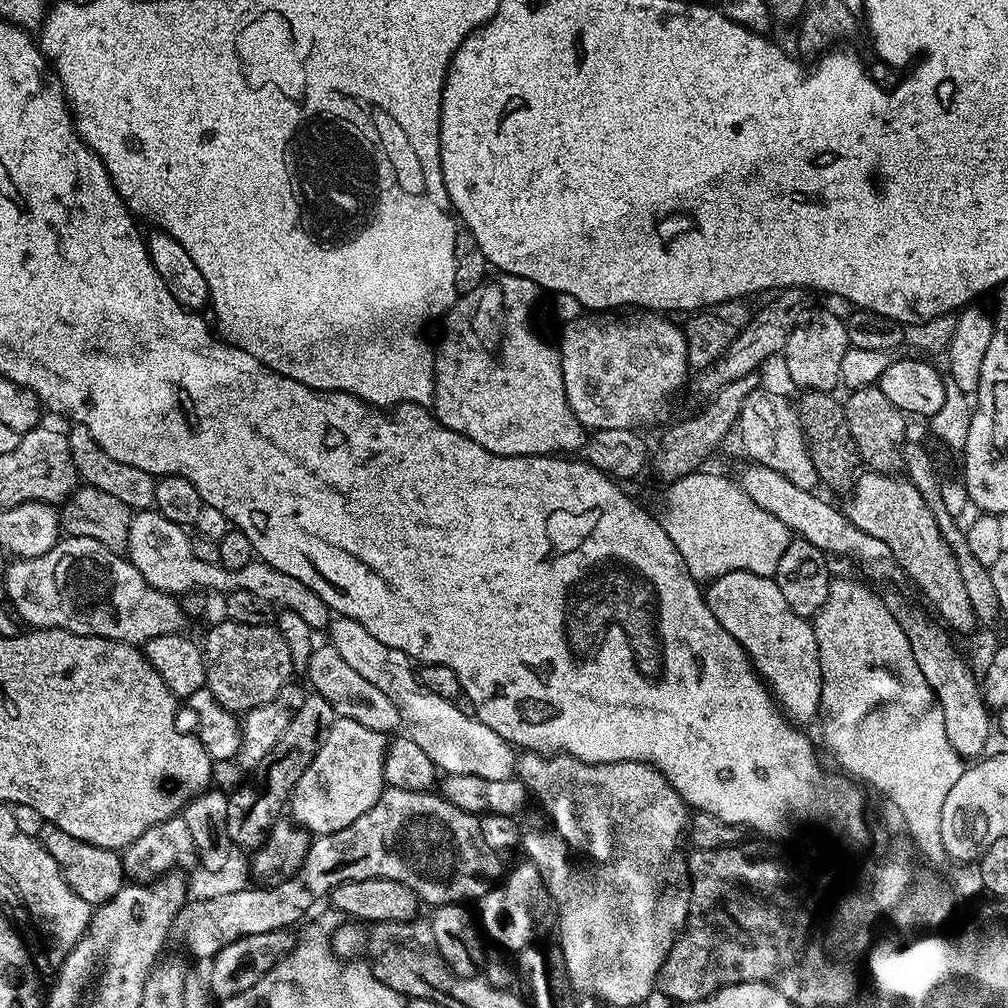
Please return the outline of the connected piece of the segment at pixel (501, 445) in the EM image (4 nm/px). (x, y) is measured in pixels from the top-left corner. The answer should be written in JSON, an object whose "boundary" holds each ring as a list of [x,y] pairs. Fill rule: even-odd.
{"boundary":[[[496,274],[496,275],[493,275],[493,276],[492,276],[492,277],[491,277],[491,278],[488,278],[488,279],[485,279],[485,281],[484,281],[484,283],[482,283],[482,284],[480,284],[480,285],[479,285],[479,286],[477,286],[477,287],[476,287],[476,288],[475,288],[475,289],[474,289],[474,291],[473,291],[473,292],[466,292],[466,293],[463,293],[463,295],[461,295],[461,296],[460,296],[460,297],[459,297],[459,299],[457,299],[457,301],[456,301],[456,303],[455,303],[455,304],[453,304],[453,305],[452,305],[452,307],[451,307],[451,309],[450,309],[450,311],[449,311],[449,312],[448,312],[448,313],[447,313],[447,316],[446,316],[446,319],[445,319],[445,320],[444,320],[444,321],[443,321],[443,324],[444,324],[444,323],[445,323],[445,324],[444,324],[444,332],[445,332],[445,336],[444,336],[444,356],[445,356],[445,360],[444,360],[444,356],[443,356],[443,358],[440,358],[440,359],[437,359],[437,361],[436,361],[436,395],[435,395],[435,397],[434,397],[434,415],[435,415],[435,417],[436,417],[436,419],[437,419],[437,420],[439,420],[439,421],[440,421],[440,423],[442,423],[442,424],[445,424],[445,425],[446,425],[446,426],[447,426],[447,427],[448,427],[448,428],[449,428],[449,429],[450,429],[450,430],[454,430],[454,431],[455,431],[455,432],[461,432],[461,433],[462,433],[462,435],[464,435],[464,436],[465,436],[465,437],[466,437],[466,438],[470,438],[470,439],[471,439],[471,440],[473,440],[473,441],[474,441],[474,442],[478,442],[478,446],[482,446],[482,447],[483,447],[483,448],[485,448],[485,449],[486,449],[486,450],[490,450],[490,451],[491,451],[491,452],[493,452],[493,453],[494,453],[494,454],[498,454],[498,455],[499,455],[499,456],[551,456],[551,455],[553,455],[553,454],[576,454],[576,453],[579,453],[579,452],[580,452],[580,451],[581,451],[581,449],[583,449],[583,448],[584,448],[584,447],[585,447],[585,443],[586,443],[586,429],[585,429],[585,427],[584,427],[584,425],[583,425],[583,424],[580,424],[580,423],[579,423],[579,422],[578,422],[578,418],[577,418],[577,417],[576,417],[576,416],[575,416],[575,415],[574,415],[574,413],[573,413],[573,412],[572,412],[572,411],[571,411],[571,410],[570,410],[570,406],[569,406],[569,405],[568,405],[568,399],[567,399],[567,398],[566,398],[566,390],[565,390],[565,389],[564,389],[564,379],[563,379],[563,378],[562,378],[562,366],[561,366],[561,365],[560,365],[560,353],[559,353],[559,351],[558,351],[558,348],[557,348],[557,345],[556,345],[556,344],[555,344],[555,343],[553,343],[553,341],[552,341],[552,344],[551,344],[551,339],[549,339],[549,337],[548,337],[548,336],[547,336],[547,335],[545,335],[545,336],[544,336],[544,337],[543,337],[543,338],[541,338],[541,339],[540,339],[540,340],[486,340],[486,336],[482,336],[482,332],[462,332],[462,330],[474,330],[474,328],[476,328],[476,330],[480,330],[480,328],[478,328],[478,326],[482,326],[482,322],[484,322],[484,326],[486,326],[486,322],[492,322],[492,320],[494,320],[494,304],[498,304],[498,296],[500,296],[500,292],[498,292],[498,288],[502,288],[502,290],[504,290],[504,286],[502,286],[502,274]],[[476,300],[480,300],[480,304],[482,304],[482,300],[484,300],[484,310],[490,310],[490,312],[480,312],[480,310],[476,310],[476,304],[478,304],[478,302],[476,302]]]}

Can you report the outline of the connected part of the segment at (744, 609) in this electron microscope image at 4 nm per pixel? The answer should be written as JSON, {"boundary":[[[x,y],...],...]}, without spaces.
{"boundary":[[[731,572],[722,574],[711,581],[706,588],[706,599],[714,618],[722,622],[726,634],[730,634],[744,647],[744,653],[752,662],[752,667],[760,673],[774,693],[774,699],[791,723],[797,726],[808,726],[812,719],[817,719],[820,712],[820,689],[804,688],[807,684],[815,685],[820,679],[820,659],[816,629],[805,617],[794,614],[786,602],[782,590],[778,590],[775,579],[771,576],[759,576],[753,572]]]}

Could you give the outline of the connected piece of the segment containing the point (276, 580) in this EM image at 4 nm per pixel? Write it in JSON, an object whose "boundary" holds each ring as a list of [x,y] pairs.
{"boundary":[[[140,510],[133,515],[128,531],[126,556],[150,586],[173,594],[192,594],[197,590],[227,594],[246,590],[250,594],[258,594],[258,598],[273,606],[289,612],[294,610],[294,598],[290,596],[290,574],[282,574],[282,570],[265,564],[259,558],[254,558],[241,568],[226,568],[221,563],[202,562],[202,558],[197,558],[194,554],[190,536],[184,532],[187,531],[181,525],[170,522],[170,518],[161,512]]]}

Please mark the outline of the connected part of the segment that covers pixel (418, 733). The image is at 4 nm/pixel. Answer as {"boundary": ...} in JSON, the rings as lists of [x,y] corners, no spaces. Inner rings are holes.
{"boundary":[[[340,616],[333,619],[326,629],[327,639],[346,658],[347,664],[366,682],[374,682],[390,702],[400,712],[400,719],[407,735],[412,737],[422,750],[434,762],[441,773],[457,776],[458,774],[474,774],[483,780],[494,778],[510,778],[516,772],[518,752],[490,726],[486,726],[475,715],[463,712],[459,703],[438,698],[434,690],[426,690],[426,686],[420,684],[420,677],[413,661],[403,650],[394,650],[386,646],[386,642],[378,642],[366,626],[348,616]],[[412,667],[414,667],[412,669]],[[408,727],[408,728],[407,728]]]}

